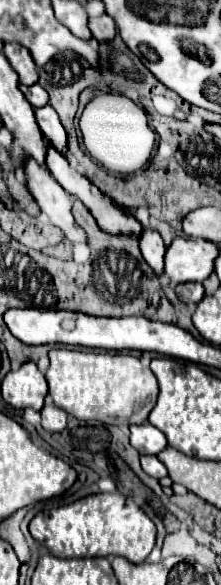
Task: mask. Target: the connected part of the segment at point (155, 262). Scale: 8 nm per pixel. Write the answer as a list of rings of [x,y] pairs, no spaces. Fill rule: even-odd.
[[[143,230],[143,236],[139,240],[143,258],[147,260],[147,264],[155,270],[157,276],[163,276],[163,258],[165,258],[165,244],[161,240],[161,236],[157,232],[151,230]]]

